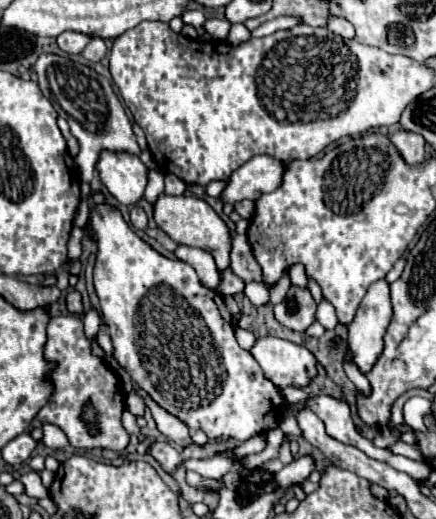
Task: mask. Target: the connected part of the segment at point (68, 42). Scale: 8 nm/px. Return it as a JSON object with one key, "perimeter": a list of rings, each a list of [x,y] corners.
{"perimeter":[[[64,31],[56,39],[58,39],[58,47],[62,51],[70,53],[70,55],[82,53],[82,49],[92,41],[90,35],[84,35],[84,33],[78,33],[78,31]]]}

